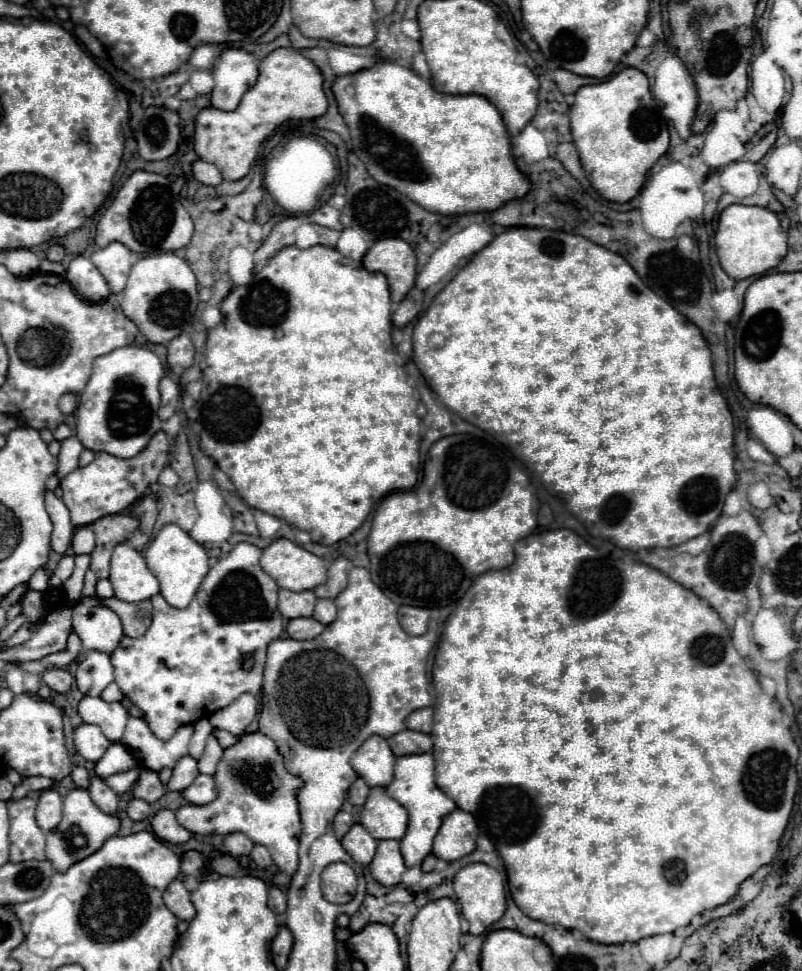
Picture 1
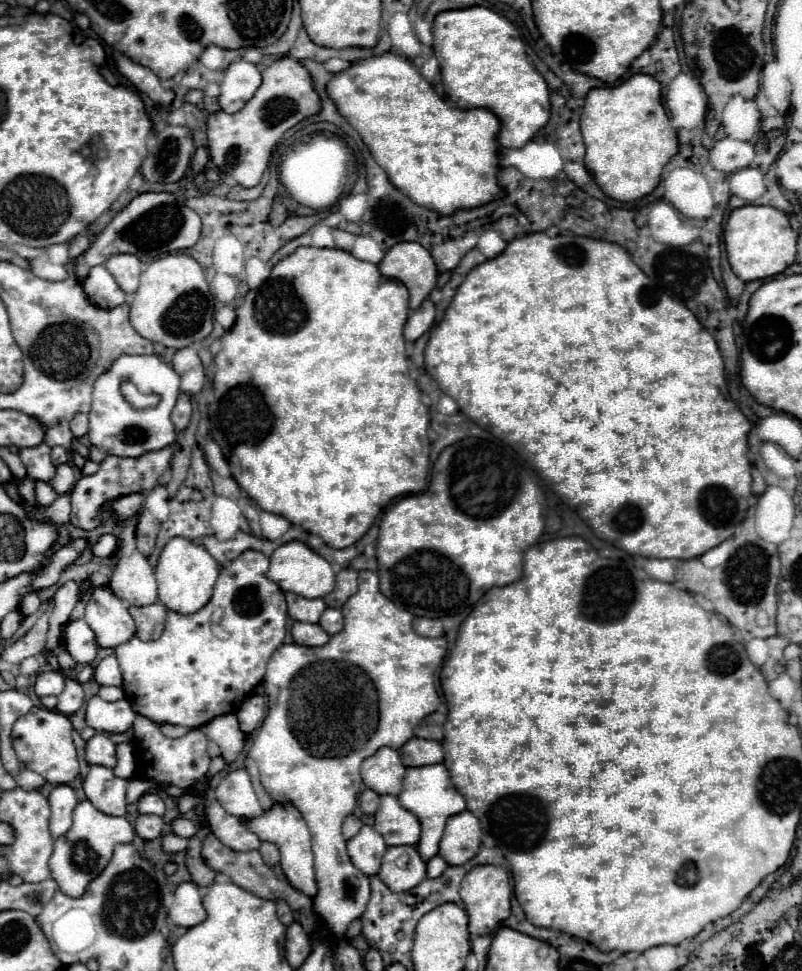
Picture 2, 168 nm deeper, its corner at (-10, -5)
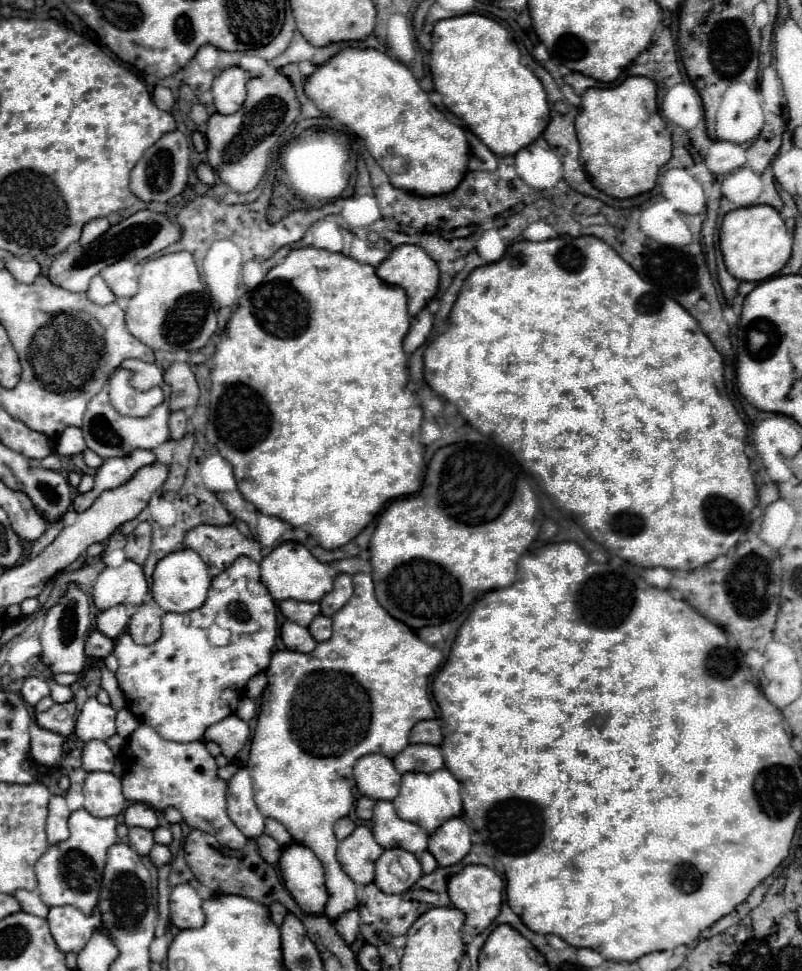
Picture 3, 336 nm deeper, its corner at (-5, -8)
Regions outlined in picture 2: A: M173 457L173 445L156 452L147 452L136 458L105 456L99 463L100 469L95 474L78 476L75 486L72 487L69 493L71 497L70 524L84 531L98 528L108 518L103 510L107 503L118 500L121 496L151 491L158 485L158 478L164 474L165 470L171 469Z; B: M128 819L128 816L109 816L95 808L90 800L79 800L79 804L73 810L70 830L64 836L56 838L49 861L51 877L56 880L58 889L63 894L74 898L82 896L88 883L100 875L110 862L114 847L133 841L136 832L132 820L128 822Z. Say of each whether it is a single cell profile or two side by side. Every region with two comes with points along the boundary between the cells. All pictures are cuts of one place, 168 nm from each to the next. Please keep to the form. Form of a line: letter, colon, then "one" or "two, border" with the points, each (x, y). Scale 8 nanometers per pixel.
A: one
B: one

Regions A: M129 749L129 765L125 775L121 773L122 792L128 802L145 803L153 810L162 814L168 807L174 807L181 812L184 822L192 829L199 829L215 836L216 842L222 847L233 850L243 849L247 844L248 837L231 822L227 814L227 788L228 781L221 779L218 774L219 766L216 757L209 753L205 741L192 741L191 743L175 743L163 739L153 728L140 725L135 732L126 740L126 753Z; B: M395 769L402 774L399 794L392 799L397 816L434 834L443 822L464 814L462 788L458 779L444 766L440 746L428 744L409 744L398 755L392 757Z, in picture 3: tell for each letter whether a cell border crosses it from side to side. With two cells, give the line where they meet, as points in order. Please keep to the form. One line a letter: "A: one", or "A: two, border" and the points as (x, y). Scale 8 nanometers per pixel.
A: one
B: two, border (443, 766), (430, 772), (407, 771), (402, 774)

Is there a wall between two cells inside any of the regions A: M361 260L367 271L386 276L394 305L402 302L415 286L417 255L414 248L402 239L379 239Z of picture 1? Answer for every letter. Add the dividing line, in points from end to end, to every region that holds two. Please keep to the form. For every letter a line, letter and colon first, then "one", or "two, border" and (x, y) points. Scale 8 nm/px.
A: one

